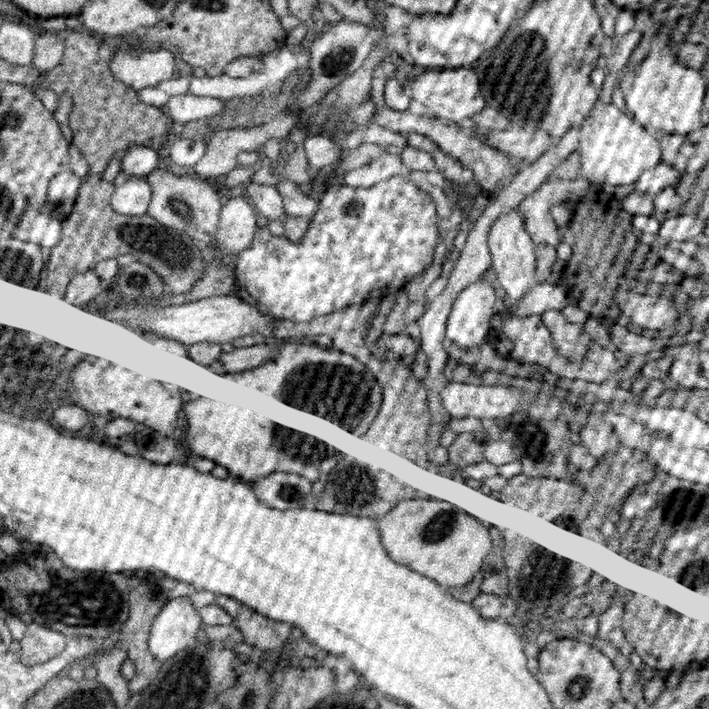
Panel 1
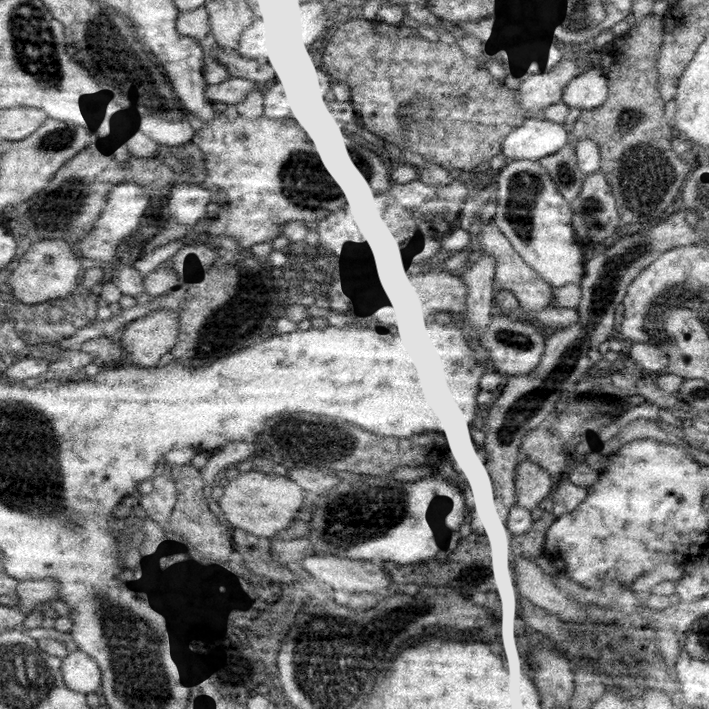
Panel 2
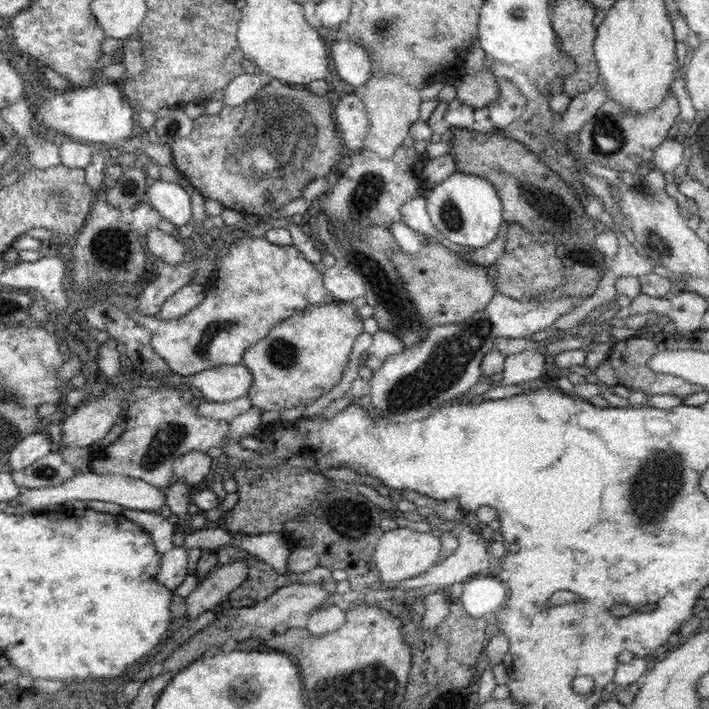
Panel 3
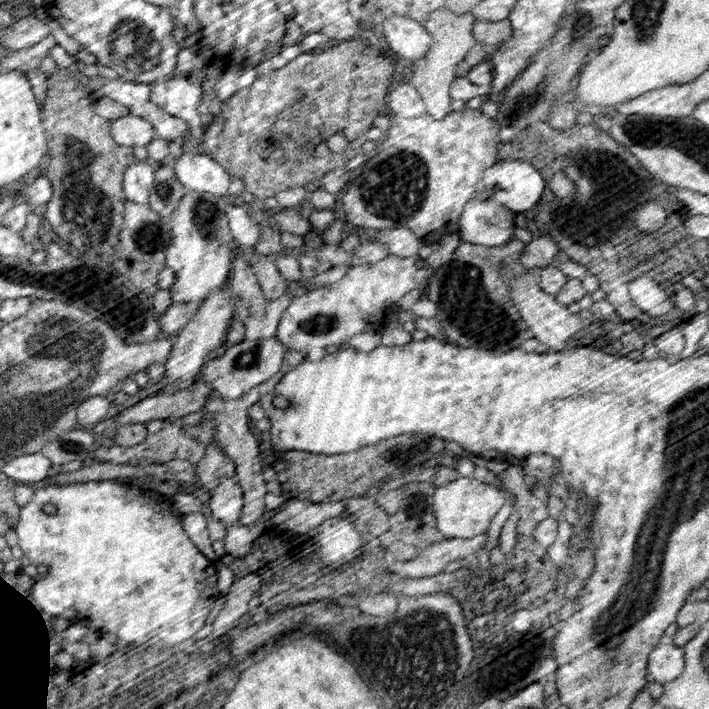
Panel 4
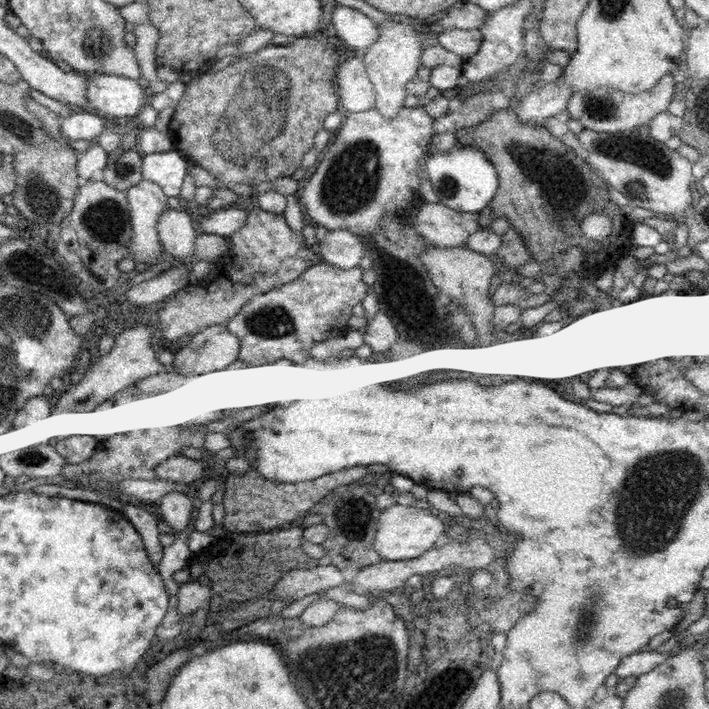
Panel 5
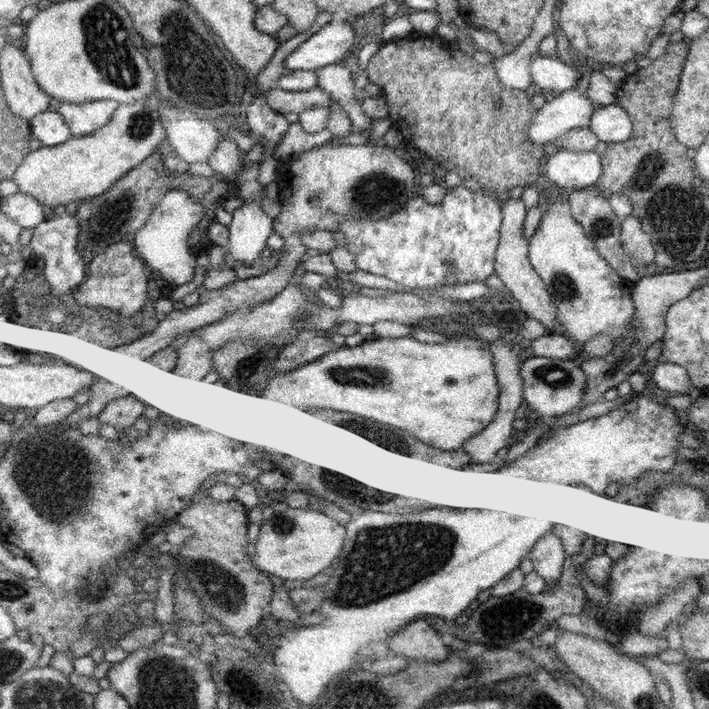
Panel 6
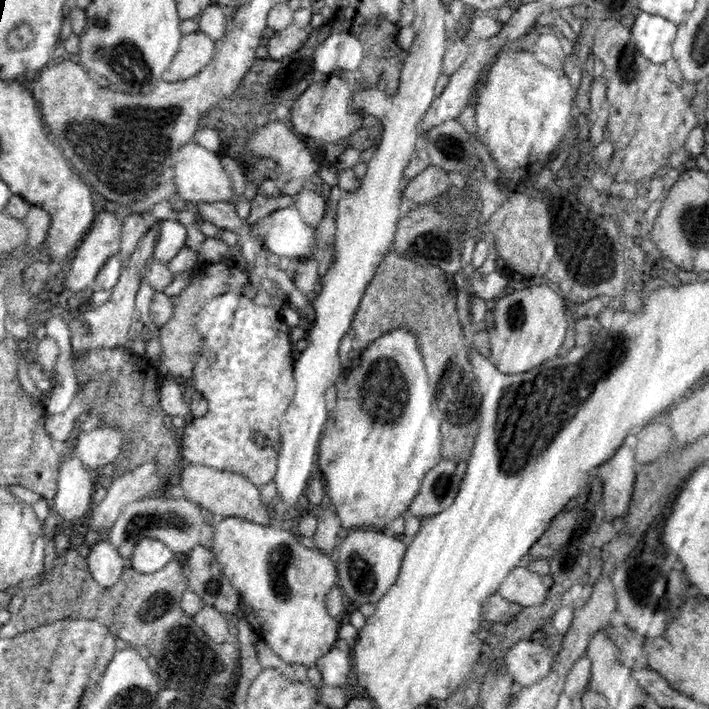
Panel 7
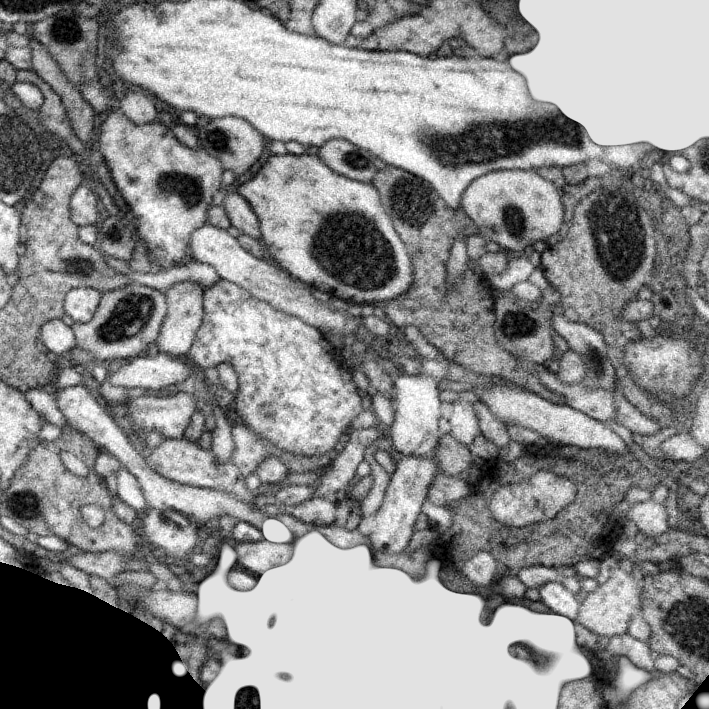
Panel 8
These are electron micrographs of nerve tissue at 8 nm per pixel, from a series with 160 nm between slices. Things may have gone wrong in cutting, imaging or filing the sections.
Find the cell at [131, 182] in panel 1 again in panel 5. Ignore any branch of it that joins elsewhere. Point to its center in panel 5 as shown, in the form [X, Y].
[167, 170]

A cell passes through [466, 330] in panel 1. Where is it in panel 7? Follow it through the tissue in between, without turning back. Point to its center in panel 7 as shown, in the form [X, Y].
[282, 233]

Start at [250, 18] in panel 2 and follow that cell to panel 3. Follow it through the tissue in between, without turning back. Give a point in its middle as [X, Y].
[392, 107]

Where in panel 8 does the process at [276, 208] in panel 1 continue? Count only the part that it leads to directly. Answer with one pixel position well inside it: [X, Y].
[144, 372]

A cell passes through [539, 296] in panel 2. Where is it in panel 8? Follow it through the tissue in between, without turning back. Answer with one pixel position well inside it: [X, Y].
[181, 321]

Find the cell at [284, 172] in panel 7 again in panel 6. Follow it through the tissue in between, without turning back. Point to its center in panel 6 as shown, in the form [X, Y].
[163, 242]

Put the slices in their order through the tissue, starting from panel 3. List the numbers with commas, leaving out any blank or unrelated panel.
3, 5, 4, 2, 6, 7, 8, 1

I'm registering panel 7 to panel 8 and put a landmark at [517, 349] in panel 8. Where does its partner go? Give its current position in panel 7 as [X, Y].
[427, 225]

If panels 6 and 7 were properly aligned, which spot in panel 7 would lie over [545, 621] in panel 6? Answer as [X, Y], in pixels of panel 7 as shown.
[572, 587]

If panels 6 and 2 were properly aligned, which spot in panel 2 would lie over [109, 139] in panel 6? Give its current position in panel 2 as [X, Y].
[40, 145]

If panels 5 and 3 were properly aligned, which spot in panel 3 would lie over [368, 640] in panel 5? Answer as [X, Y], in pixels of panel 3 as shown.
[369, 658]

